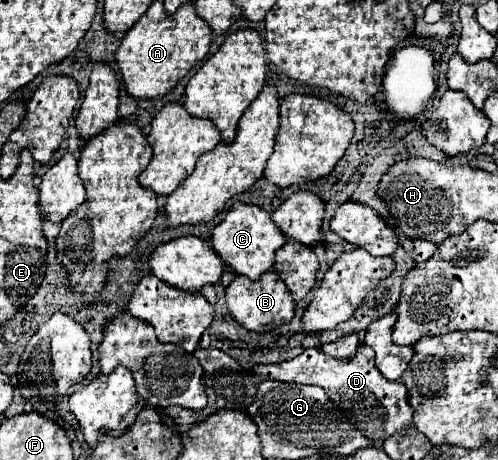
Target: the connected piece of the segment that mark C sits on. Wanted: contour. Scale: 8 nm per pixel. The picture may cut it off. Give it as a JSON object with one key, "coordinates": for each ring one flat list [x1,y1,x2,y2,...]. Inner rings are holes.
{"coordinates":[[236,202,226,218,214,228,212,232,212,248,216,254,236,272,242,276,248,276,250,280,258,280,260,274,268,272,274,266,274,252,284,246,286,236,280,232,280,228,272,222,270,214,254,204]]}

